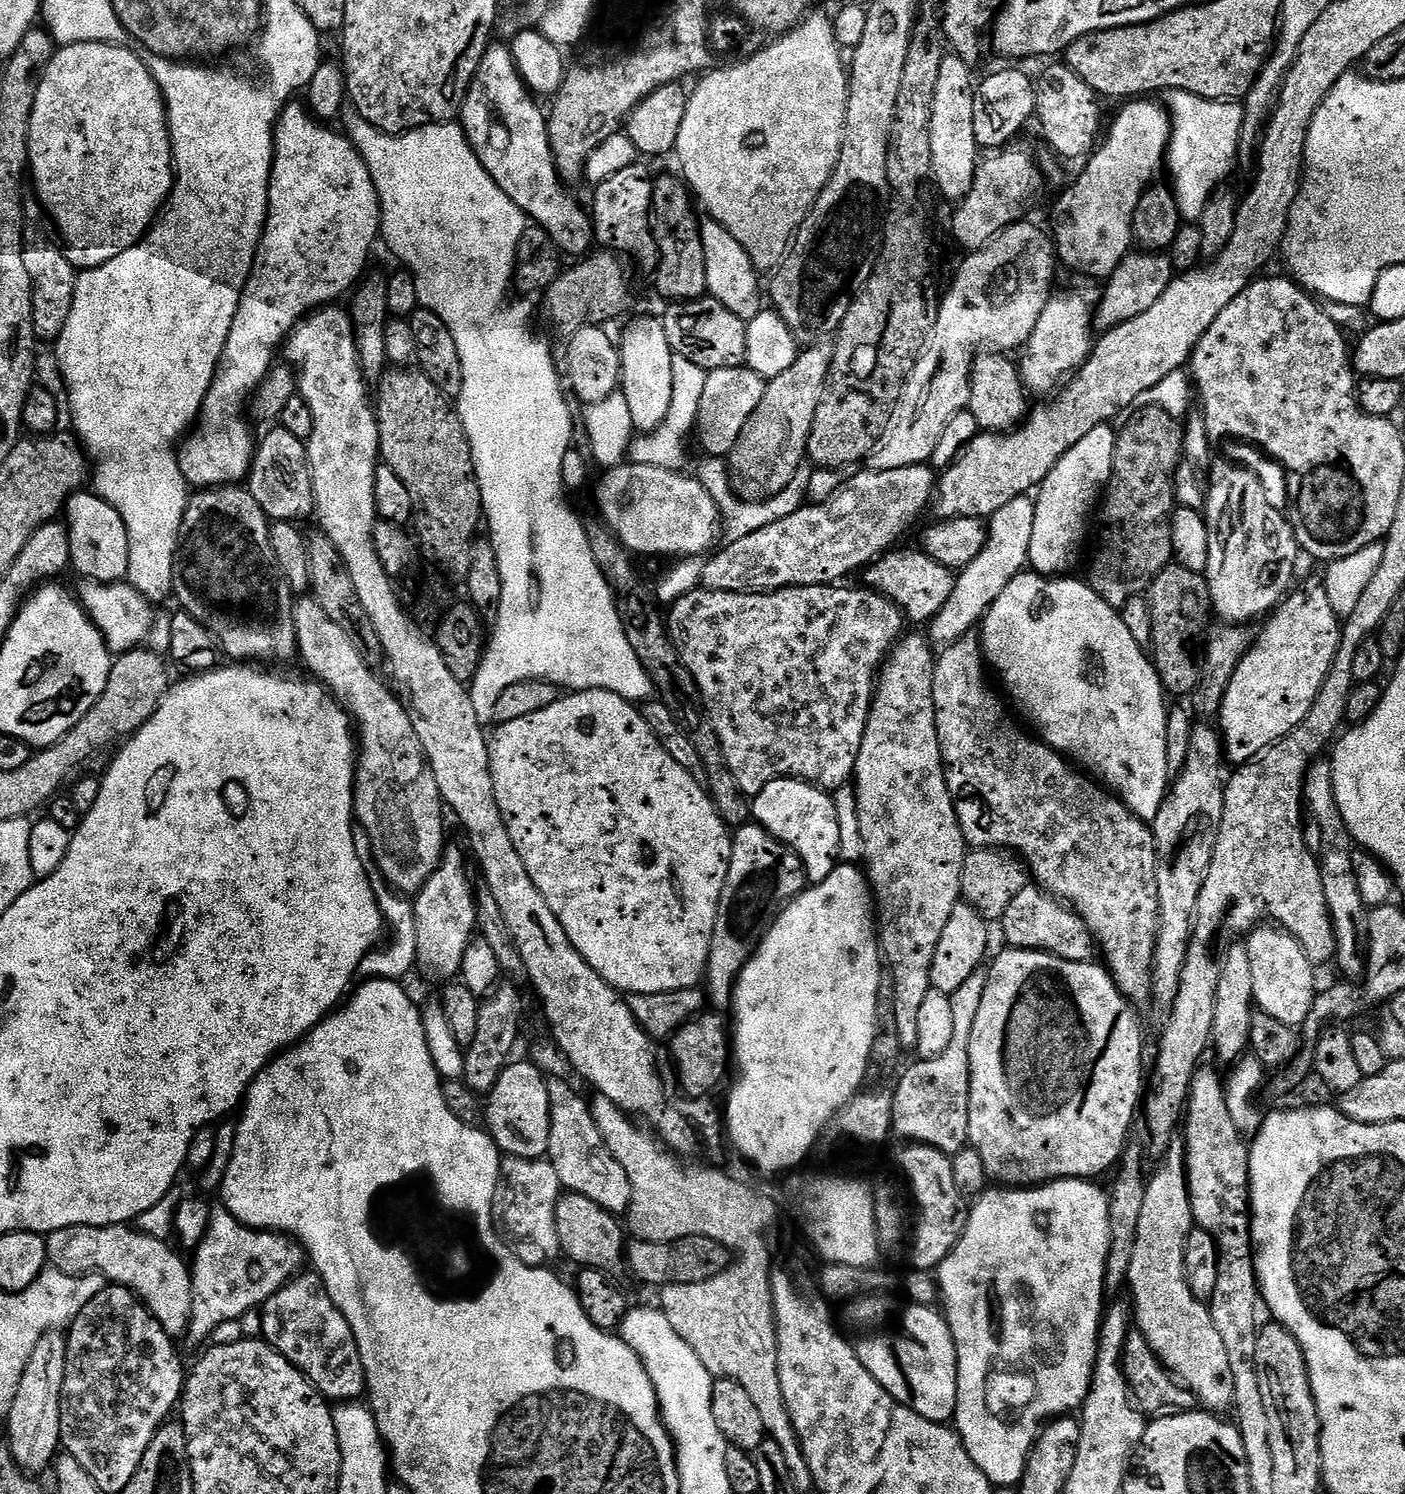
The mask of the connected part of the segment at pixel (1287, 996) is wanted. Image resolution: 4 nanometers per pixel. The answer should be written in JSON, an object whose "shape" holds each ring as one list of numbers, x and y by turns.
{"shape":[[1257,926,1246,940,1250,954,1250,967,1254,974,1255,1007,1293,1026,1303,1025,1316,1001,1318,987,1314,965,1308,960,1302,946,1279,926]]}

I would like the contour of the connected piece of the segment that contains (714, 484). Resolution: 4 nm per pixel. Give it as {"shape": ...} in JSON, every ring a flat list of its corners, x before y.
{"shape":[[709,456,703,457,703,461,696,470,696,477,700,485,715,500,719,507,721,519,723,522,722,534,727,544,738,542,741,538,746,538,749,534,754,534,757,530,770,525,773,522,782,521,802,508,808,500,812,487,813,467,809,463,803,463,798,468,790,486,782,490,770,499,762,501,741,500,732,488,731,473,728,471,728,463,723,457]]}

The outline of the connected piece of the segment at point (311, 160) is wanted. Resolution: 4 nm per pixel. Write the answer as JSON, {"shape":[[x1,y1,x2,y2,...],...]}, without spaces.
{"shape":[[295,103,285,104,276,119,276,130,272,134,274,154,268,183,268,217,252,263,252,273,242,286,234,326,230,326,230,338,226,338,212,385,204,405,200,407,198,423,177,449,179,470,196,490,236,486,247,481,257,441,254,436,252,440,246,409,266,374,277,363,276,351,279,348,281,351,282,345,305,316,339,301,336,300,339,296,347,297,357,287,366,272,368,251,380,236,380,199,374,178,370,178,370,170,360,157,360,151,343,131,335,132,332,129,335,127,317,120,303,103]]}

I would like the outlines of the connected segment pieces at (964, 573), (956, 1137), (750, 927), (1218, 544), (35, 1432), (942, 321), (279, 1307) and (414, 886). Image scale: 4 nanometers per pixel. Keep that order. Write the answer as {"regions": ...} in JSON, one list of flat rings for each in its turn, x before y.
{"regions":[[[1025,494,1014,498,1014,502,1006,502,1002,510,990,517,986,524,988,537,984,543,982,554,974,558,966,567,959,569,956,576,956,585,946,601,946,606,930,621,930,640,933,645,947,646,959,640,960,637,973,631,972,627,983,621,989,608,1010,586,1010,582,1021,572,1029,567,1028,551,1030,550,1030,538,1034,535,1034,510,1035,499]],[[987,971,970,974,958,990,950,995,954,1013,954,1038,950,1046,938,1058,925,1060,920,1072,908,1072,894,1088,892,1095,892,1130,904,1142,925,1144,940,1152,955,1154,969,1147,970,1126,970,1034,974,1030,974,1018,978,1018,978,1006,982,1006,982,994,986,994]],[[755,822,743,824,741,828,735,829,732,838,732,853,730,854,730,870,726,874,726,886,722,890,722,898,714,922,714,934,710,942,710,954,708,955,706,1000,713,1009,731,1009,732,998,736,995,736,982,740,978,741,970,752,961,752,956,760,947,764,933,771,928,776,917,780,915,780,911,791,900,795,900,805,887,806,877,802,862,786,845,775,840,766,829]],[[1216,464,1212,468,1212,484,1210,480,1206,488,1206,519,1208,521,1208,529,1210,530,1210,562,1208,563,1206,579,1208,589,1212,595,1212,607,1215,615,1221,621,1239,625,1243,625,1245,622,1252,622,1248,620,1256,620,1259,616,1261,618,1267,617,1285,599,1286,593,1289,591,1288,583,1291,582,1292,575,1296,572,1296,552,1298,553,1298,545,1296,536,1292,533,1292,525,1289,524,1287,515,1281,509,1279,512,1268,501,1268,492,1264,489,1263,482,1250,469,1239,468,1236,464]],[[61,1331,44,1334,26,1364,18,1392,11,1403,6,1438,14,1460,30,1474,38,1474,47,1465,49,1467,61,1445,61,1392,65,1382,67,1349,67,1337]],[[1028,223,1010,225,995,240,963,257,964,265,957,270,952,289,945,296,943,293,939,301,936,319,894,414,867,458,871,471,928,464,950,418,968,407,968,379,972,376,974,353,983,348,1023,349,1027,345,1038,318,1042,318,1042,310,1046,310,1054,295,1052,283,1058,269,1051,235]],[[308,1270,293,1276,287,1286,262,1305,260,1316,266,1343,283,1354,325,1400,356,1402,365,1395,362,1354,350,1322,346,1322,342,1310,338,1310,315,1271]],[[317,600,295,601,292,626,296,630,298,653,313,672,309,673,343,701,358,725,354,816,370,838,372,860,380,867,379,875,395,891,415,894,444,859,446,805,440,799,438,782,434,782,422,742,418,742,418,734,414,734,407,707,387,683,384,685,372,673,375,672,373,665,364,659,358,646,350,642,346,630,326,615]]]}

